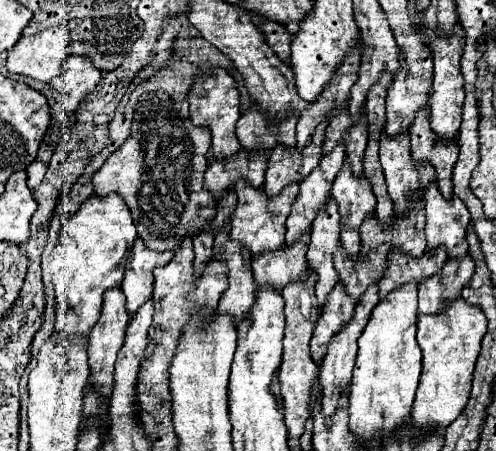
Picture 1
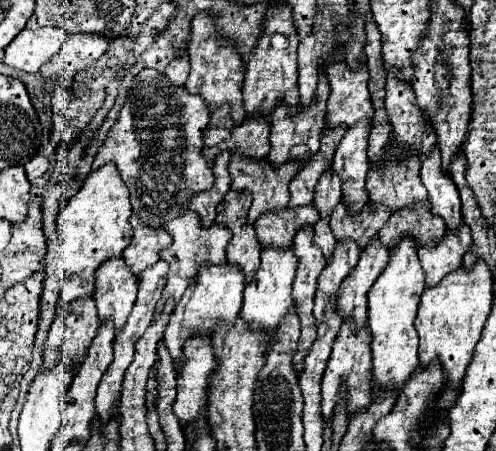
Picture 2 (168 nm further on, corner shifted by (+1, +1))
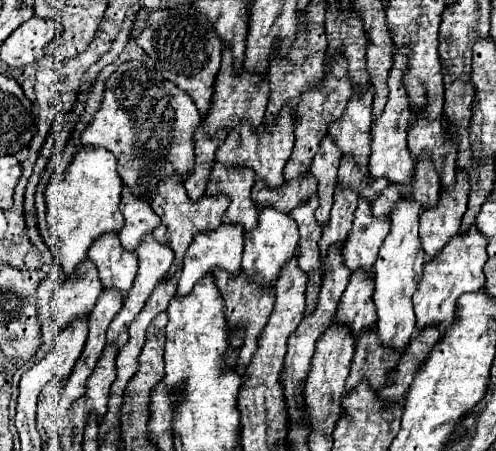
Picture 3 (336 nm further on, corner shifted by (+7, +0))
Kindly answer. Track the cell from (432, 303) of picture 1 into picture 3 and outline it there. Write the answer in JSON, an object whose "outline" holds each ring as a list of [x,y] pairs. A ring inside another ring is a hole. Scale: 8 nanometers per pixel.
{"outline":[[[457,172],[457,180],[449,192],[439,192],[437,208],[427,208],[419,216],[419,236],[429,258],[437,256],[441,248],[459,232],[461,218],[467,210],[469,180],[467,172]]]}

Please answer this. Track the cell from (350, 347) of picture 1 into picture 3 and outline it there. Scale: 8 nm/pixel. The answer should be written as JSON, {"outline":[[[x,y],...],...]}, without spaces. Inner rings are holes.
{"outline":[[[359,198],[359,208],[355,210],[353,226],[349,232],[349,240],[343,244],[343,258],[351,270],[363,268],[371,272],[379,246],[383,244],[385,234],[389,232],[389,218],[377,218],[371,212],[371,202]]]}

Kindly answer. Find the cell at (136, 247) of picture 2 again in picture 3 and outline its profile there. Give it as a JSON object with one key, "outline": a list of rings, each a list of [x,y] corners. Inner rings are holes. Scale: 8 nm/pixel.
{"outline":[[[125,186],[121,192],[121,212],[125,216],[125,224],[119,232],[121,244],[125,250],[135,250],[141,238],[159,226],[159,216],[147,200],[137,200],[137,196],[133,196]]]}

